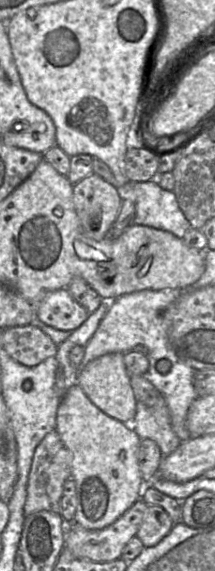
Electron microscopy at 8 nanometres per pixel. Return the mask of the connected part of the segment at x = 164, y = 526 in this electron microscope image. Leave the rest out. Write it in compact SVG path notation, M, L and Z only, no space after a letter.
M147 506L136 537L145 547L152 547L171 531L173 525L171 517L162 507Z

